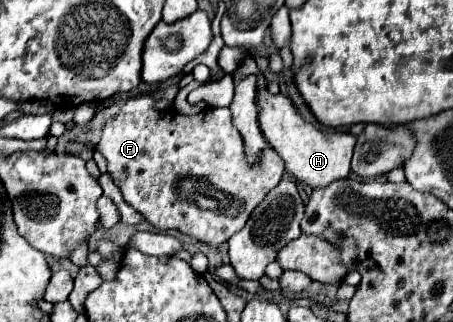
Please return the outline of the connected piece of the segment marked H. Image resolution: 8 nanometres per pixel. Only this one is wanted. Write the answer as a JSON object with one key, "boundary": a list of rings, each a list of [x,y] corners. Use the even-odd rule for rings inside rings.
{"boundary":[[[257,85],[257,121],[265,141],[281,155],[285,161],[285,171],[291,173],[301,183],[311,185],[313,189],[325,187],[331,181],[345,179],[351,173],[351,155],[355,147],[355,135],[339,133],[339,131],[321,131],[307,123],[293,107],[291,99],[277,93],[269,93],[267,85]]]}

